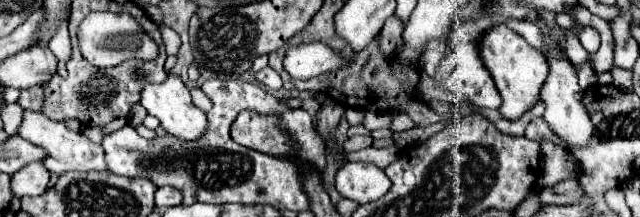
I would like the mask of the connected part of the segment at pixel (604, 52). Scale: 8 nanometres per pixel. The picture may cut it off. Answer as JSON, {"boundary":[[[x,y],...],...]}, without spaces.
{"boundary":[[[597,16],[591,18],[591,26],[601,34],[601,48],[593,54],[593,70],[595,74],[601,74],[605,70],[611,70],[613,66],[613,48],[615,48],[615,40],[613,40],[613,32],[609,28],[607,22],[601,22]]]}

